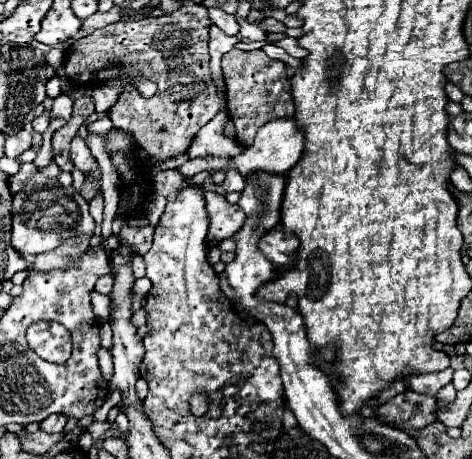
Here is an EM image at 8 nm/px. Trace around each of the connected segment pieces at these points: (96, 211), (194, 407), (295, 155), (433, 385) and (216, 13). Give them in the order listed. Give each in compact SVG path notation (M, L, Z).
M100 194L92 201L90 201L90 213L92 213L92 217L94 217L94 221L96 221L96 229L94 231L95 235L100 235L100 227L103 220L103 210L104 210L104 199Z
M194 393L192 399L190 399L190 411L194 411L196 417L206 415L208 405L210 405L210 399L208 399L208 395L204 395L204 393Z
M276 119L266 123L266 127L260 127L256 141L252 147L244 149L238 157L234 157L232 165L246 177L254 171L270 171L270 173L286 173L294 163L302 157L304 151L304 135L302 129L294 123L294 119Z
M444 369L440 373L426 373L426 375L412 375L412 379L406 381L410 391L422 393L422 395L436 395L444 385L448 385L452 381L452 373L454 369Z
M216 7L208 9L208 15L210 15L210 21L216 23L216 25L226 33L226 35L238 35L240 27L238 27L234 15L230 15L230 13L222 11L222 9L216 9Z

